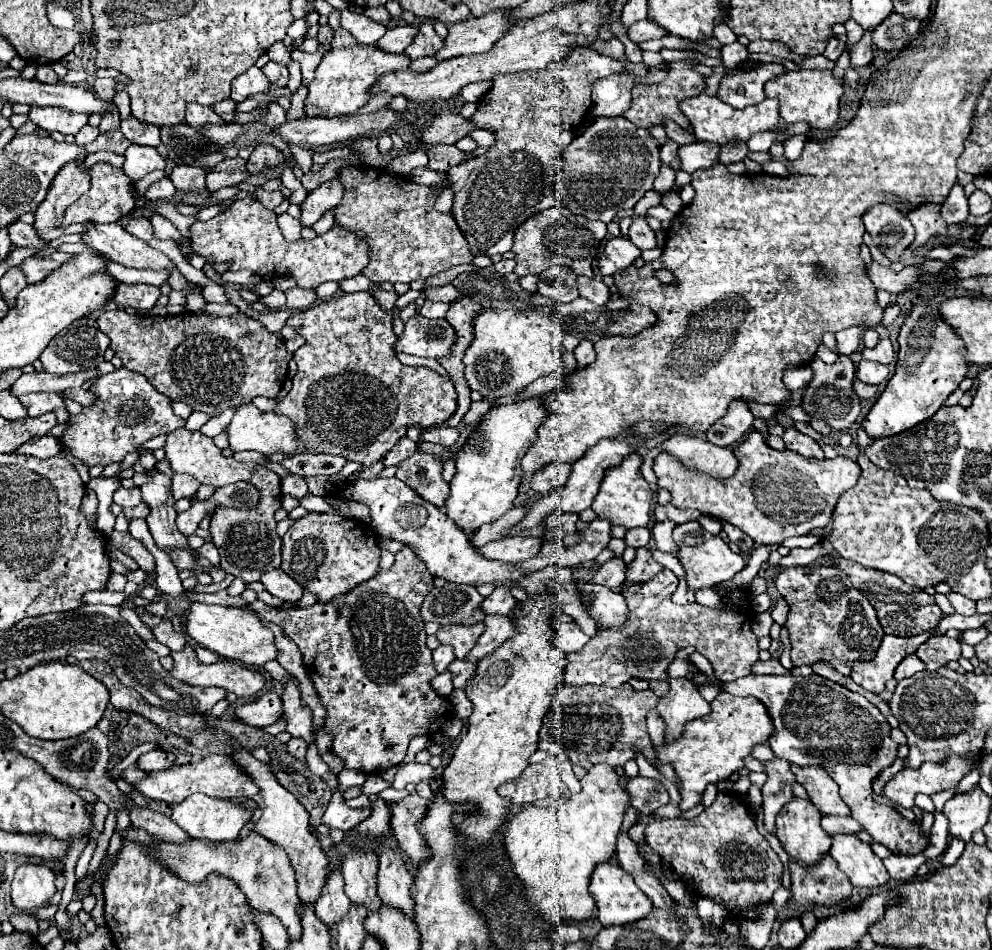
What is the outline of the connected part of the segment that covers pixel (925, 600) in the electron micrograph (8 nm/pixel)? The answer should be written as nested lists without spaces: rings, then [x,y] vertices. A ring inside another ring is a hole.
[[[827,556],[827,560],[829,560],[829,566],[843,570],[849,576],[851,584],[867,596],[871,606],[877,610],[877,618],[879,618],[879,624],[885,630],[885,634],[907,638],[907,636],[923,634],[941,622],[941,608],[935,604],[935,596],[923,592],[921,588],[911,588],[909,584],[899,580],[899,576],[863,568],[861,564],[855,564],[841,556]]]

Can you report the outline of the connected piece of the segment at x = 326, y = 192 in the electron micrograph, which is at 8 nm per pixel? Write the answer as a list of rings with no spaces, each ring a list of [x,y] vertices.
[[[339,178],[327,180],[321,186],[317,186],[313,192],[309,192],[301,206],[301,224],[313,226],[319,220],[319,216],[323,216],[325,210],[329,210],[341,202],[343,192],[345,192],[345,188],[339,182]]]

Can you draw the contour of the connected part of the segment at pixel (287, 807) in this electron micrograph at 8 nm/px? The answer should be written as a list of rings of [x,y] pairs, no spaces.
[[[235,748],[231,752],[231,756],[235,758],[235,762],[241,762],[243,764],[243,770],[247,770],[249,776],[253,776],[255,782],[259,782],[259,796],[253,796],[253,800],[261,806],[263,814],[261,818],[255,822],[253,830],[261,836],[265,836],[267,840],[283,846],[291,858],[291,864],[295,868],[295,874],[297,874],[297,880],[299,880],[299,896],[301,900],[309,902],[309,904],[315,904],[327,884],[327,876],[329,876],[329,858],[327,854],[323,852],[321,848],[321,842],[317,840],[317,836],[311,832],[309,828],[309,814],[307,810],[295,800],[293,794],[289,794],[277,780],[275,780],[275,774],[271,772],[271,768],[259,760],[255,760],[249,752],[241,750],[241,748]]]

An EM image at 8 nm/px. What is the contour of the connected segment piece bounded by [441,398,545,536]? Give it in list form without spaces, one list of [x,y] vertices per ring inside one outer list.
[[[529,398],[517,404],[491,408],[481,424],[469,434],[463,452],[455,460],[457,474],[449,484],[451,494],[441,508],[467,536],[473,536],[483,524],[499,520],[513,506],[521,482],[519,460],[537,440],[537,426],[543,416],[545,410],[541,410],[541,404],[537,404],[535,398]]]

